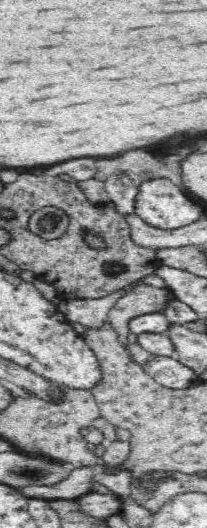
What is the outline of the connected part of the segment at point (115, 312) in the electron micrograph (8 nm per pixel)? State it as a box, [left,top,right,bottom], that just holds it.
[107,284,169,346]

